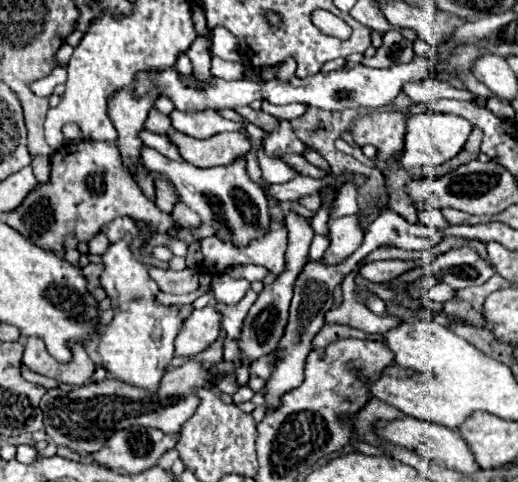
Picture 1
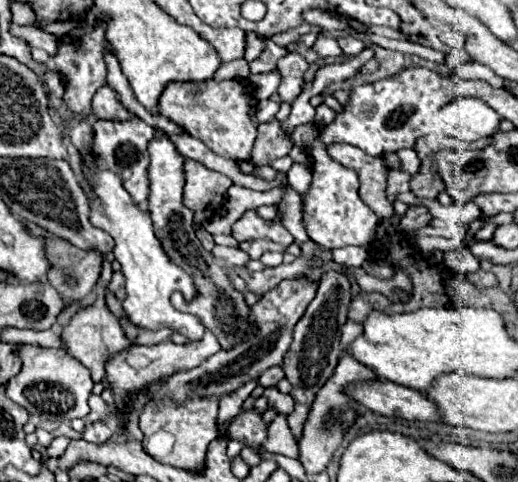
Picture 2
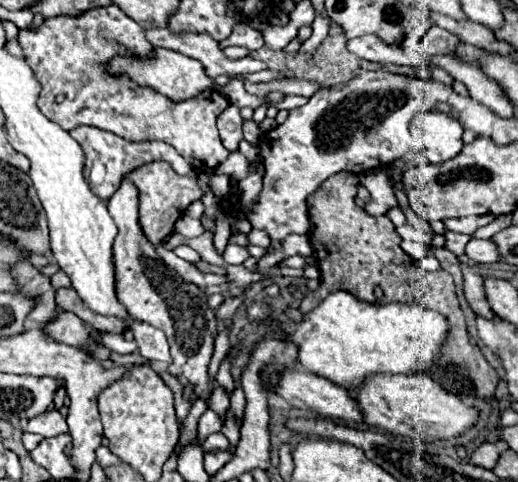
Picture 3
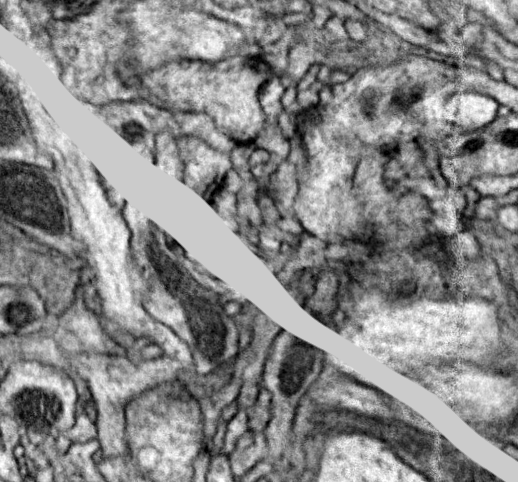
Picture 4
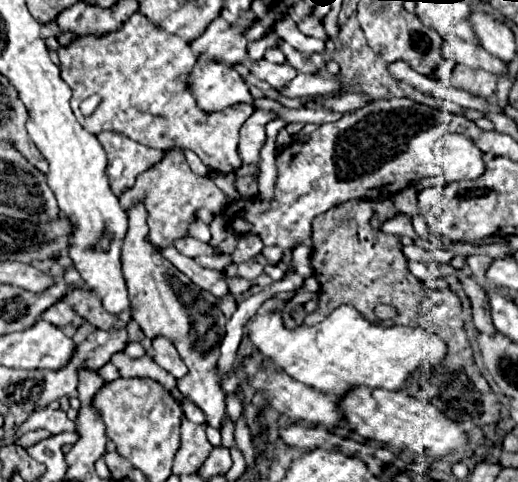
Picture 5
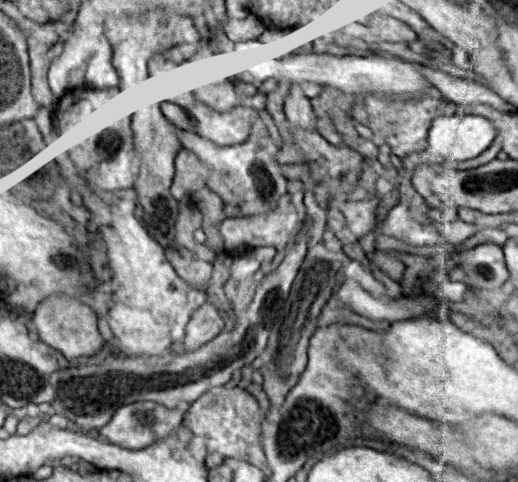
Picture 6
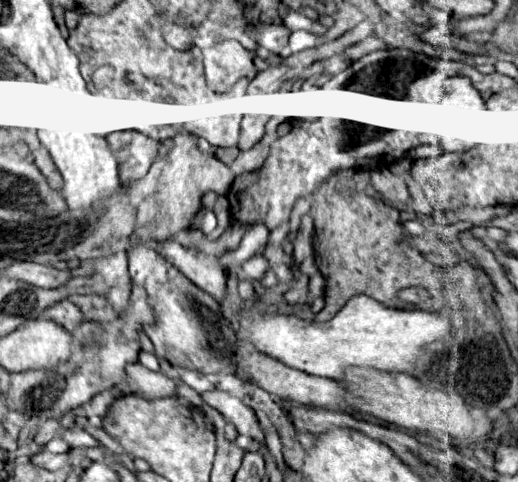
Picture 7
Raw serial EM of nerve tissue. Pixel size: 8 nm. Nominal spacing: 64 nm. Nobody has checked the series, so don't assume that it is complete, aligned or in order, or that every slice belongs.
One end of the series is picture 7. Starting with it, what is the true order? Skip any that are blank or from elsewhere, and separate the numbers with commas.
7, 5, 3, 4, 2, 6, 1

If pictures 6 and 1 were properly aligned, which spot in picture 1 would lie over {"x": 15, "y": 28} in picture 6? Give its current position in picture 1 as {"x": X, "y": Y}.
{"x": 9, "y": 84}

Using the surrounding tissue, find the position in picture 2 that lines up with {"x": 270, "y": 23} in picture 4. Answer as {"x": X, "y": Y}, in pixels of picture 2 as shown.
{"x": 259, "y": 43}

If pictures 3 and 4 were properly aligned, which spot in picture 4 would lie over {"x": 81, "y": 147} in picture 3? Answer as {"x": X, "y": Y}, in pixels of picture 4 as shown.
{"x": 122, "y": 122}

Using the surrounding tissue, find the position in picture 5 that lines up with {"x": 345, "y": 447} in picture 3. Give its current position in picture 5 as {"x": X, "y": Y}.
{"x": 345, "y": 461}

